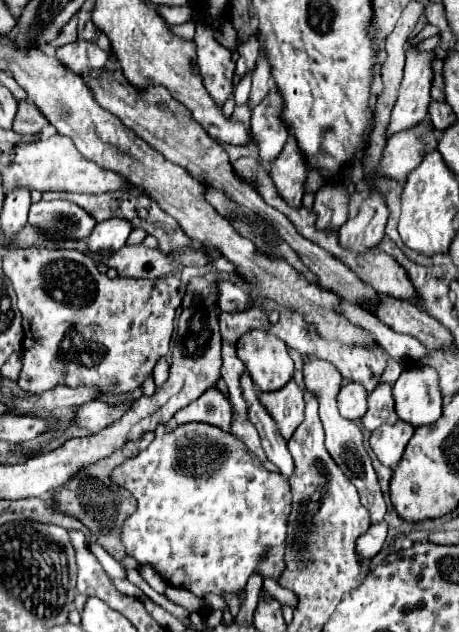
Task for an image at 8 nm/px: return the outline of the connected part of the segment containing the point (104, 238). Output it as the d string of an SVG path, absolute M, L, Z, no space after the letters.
M124 219L102 221L94 227L92 235L86 241L88 251L100 251L100 255L104 255L104 251L118 251L120 247L124 247L130 231L132 225Z

